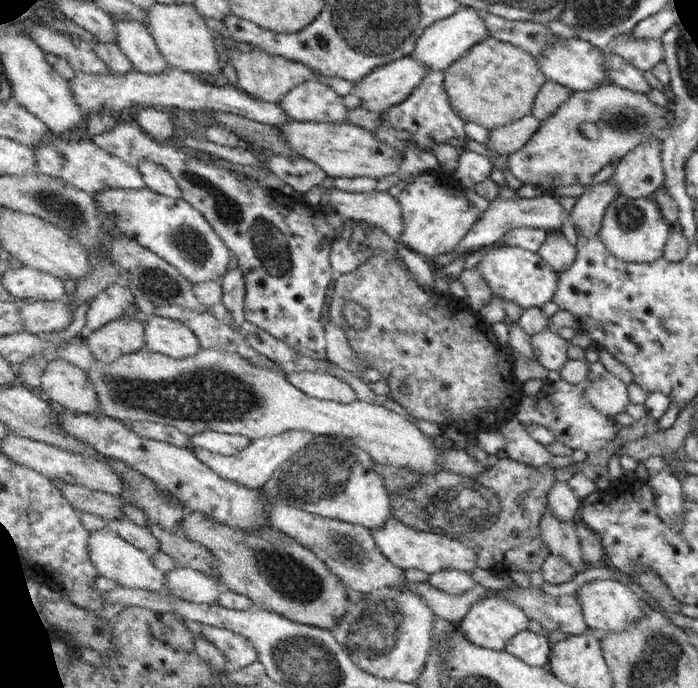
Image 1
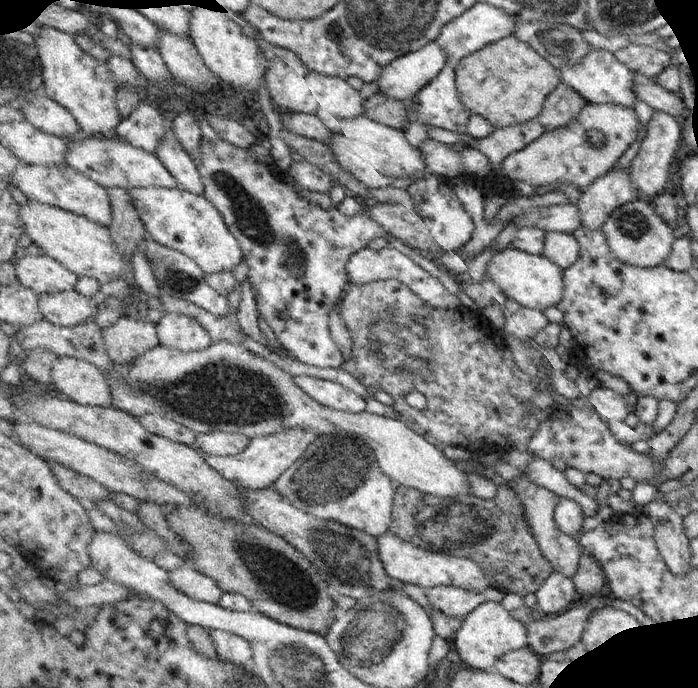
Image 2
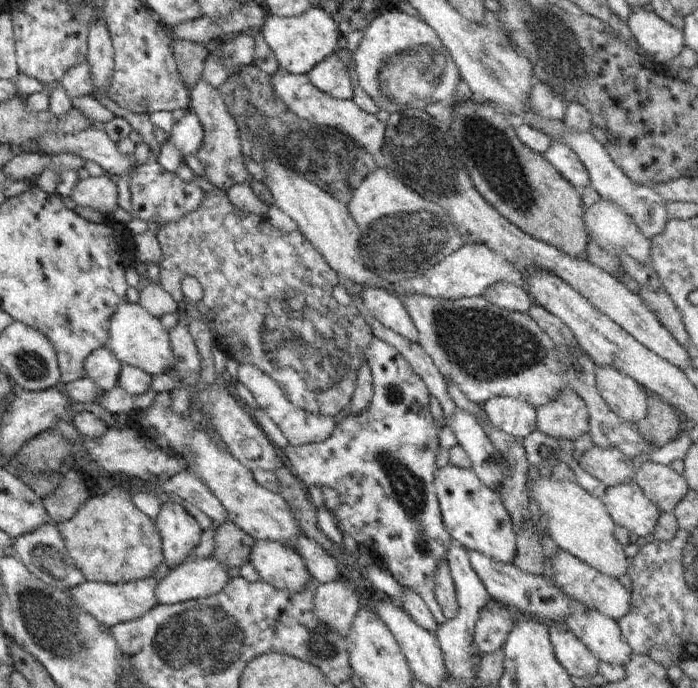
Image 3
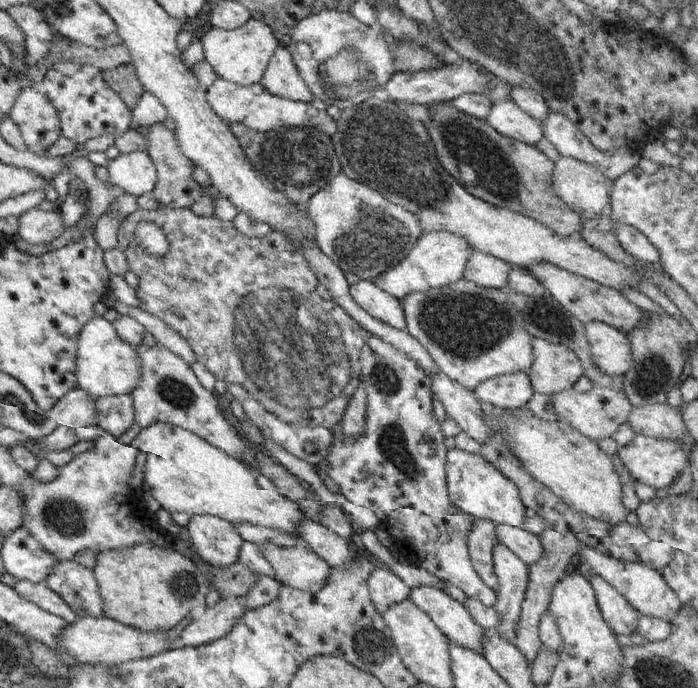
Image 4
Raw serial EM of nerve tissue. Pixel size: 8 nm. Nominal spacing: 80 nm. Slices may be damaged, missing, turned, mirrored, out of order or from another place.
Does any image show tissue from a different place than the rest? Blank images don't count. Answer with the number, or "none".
none

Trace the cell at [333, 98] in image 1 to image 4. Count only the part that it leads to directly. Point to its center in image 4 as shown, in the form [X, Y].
[300, 567]

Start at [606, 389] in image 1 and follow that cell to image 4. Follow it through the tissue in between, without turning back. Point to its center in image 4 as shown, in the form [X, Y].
[35, 226]

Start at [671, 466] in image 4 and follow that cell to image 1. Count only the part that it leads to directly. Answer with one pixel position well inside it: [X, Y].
[23, 282]

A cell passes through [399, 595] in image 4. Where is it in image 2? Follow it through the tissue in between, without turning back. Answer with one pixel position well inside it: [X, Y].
[298, 89]

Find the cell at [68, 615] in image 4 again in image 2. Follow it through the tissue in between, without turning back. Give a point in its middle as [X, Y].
[649, 60]

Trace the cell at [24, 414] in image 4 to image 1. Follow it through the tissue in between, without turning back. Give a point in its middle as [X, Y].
[632, 228]

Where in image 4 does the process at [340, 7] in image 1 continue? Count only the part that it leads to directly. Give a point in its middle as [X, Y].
[237, 687]

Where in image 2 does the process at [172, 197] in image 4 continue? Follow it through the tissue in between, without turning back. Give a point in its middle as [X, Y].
[537, 502]

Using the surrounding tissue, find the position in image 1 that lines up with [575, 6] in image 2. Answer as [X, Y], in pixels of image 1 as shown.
[564, 1]

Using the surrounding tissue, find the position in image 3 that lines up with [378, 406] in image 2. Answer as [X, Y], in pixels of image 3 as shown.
[346, 288]

